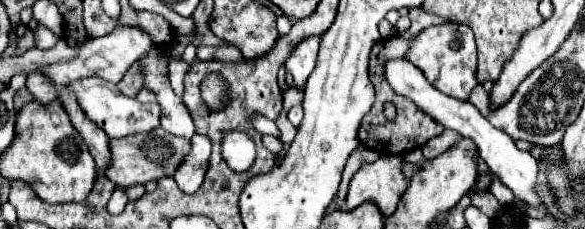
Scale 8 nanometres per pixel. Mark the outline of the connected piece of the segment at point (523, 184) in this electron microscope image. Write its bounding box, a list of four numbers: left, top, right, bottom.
[386,60,546,208]

